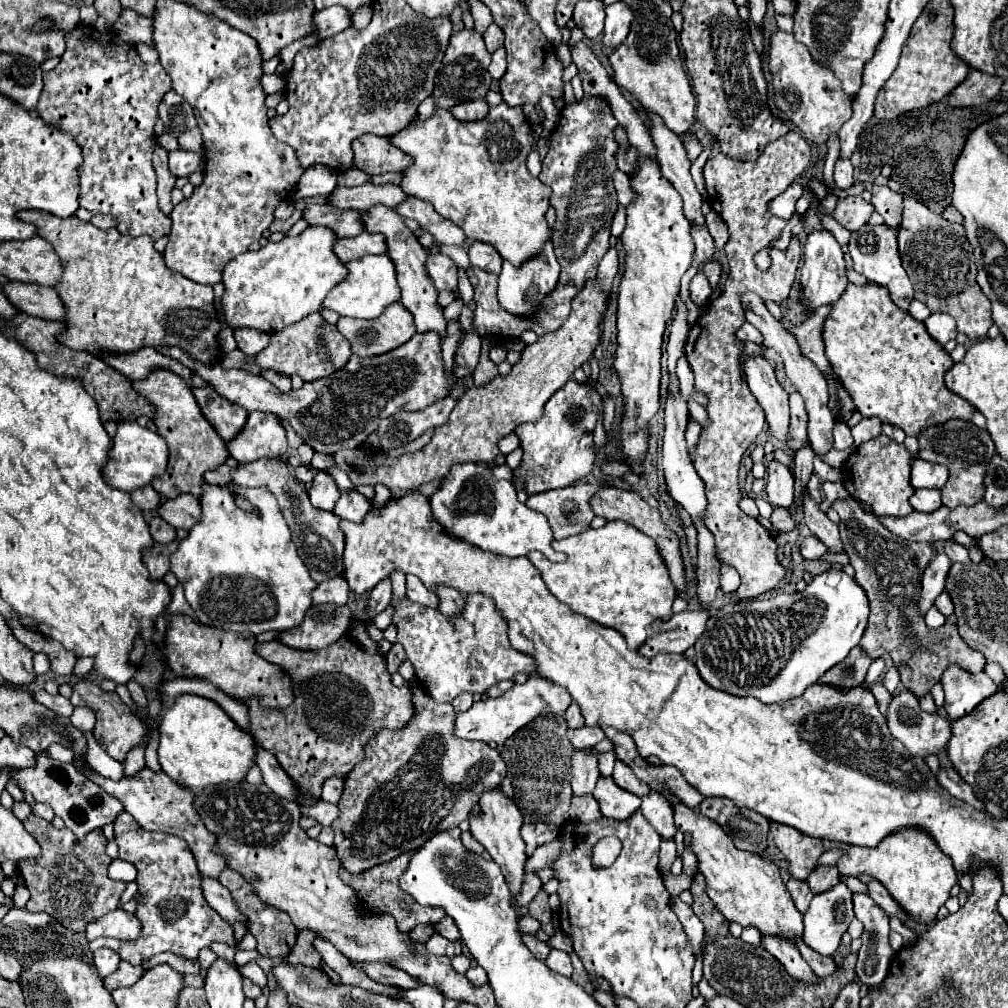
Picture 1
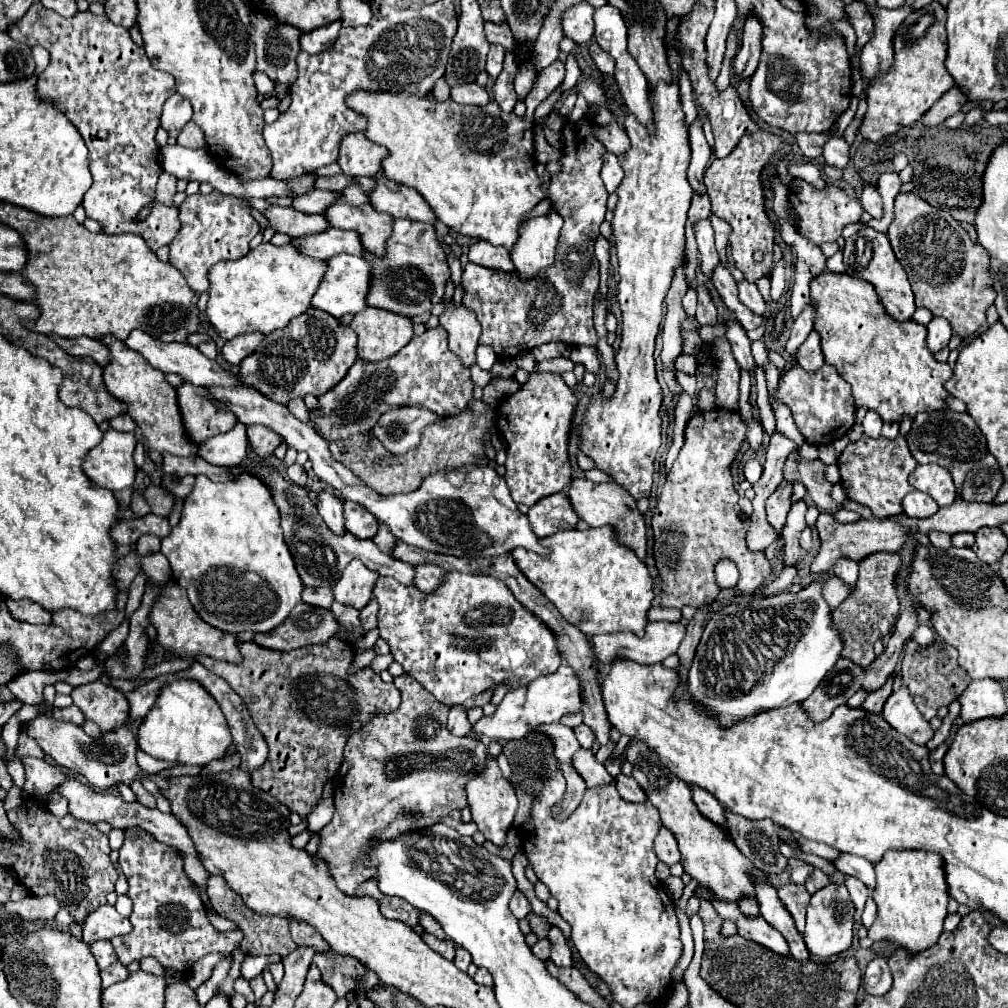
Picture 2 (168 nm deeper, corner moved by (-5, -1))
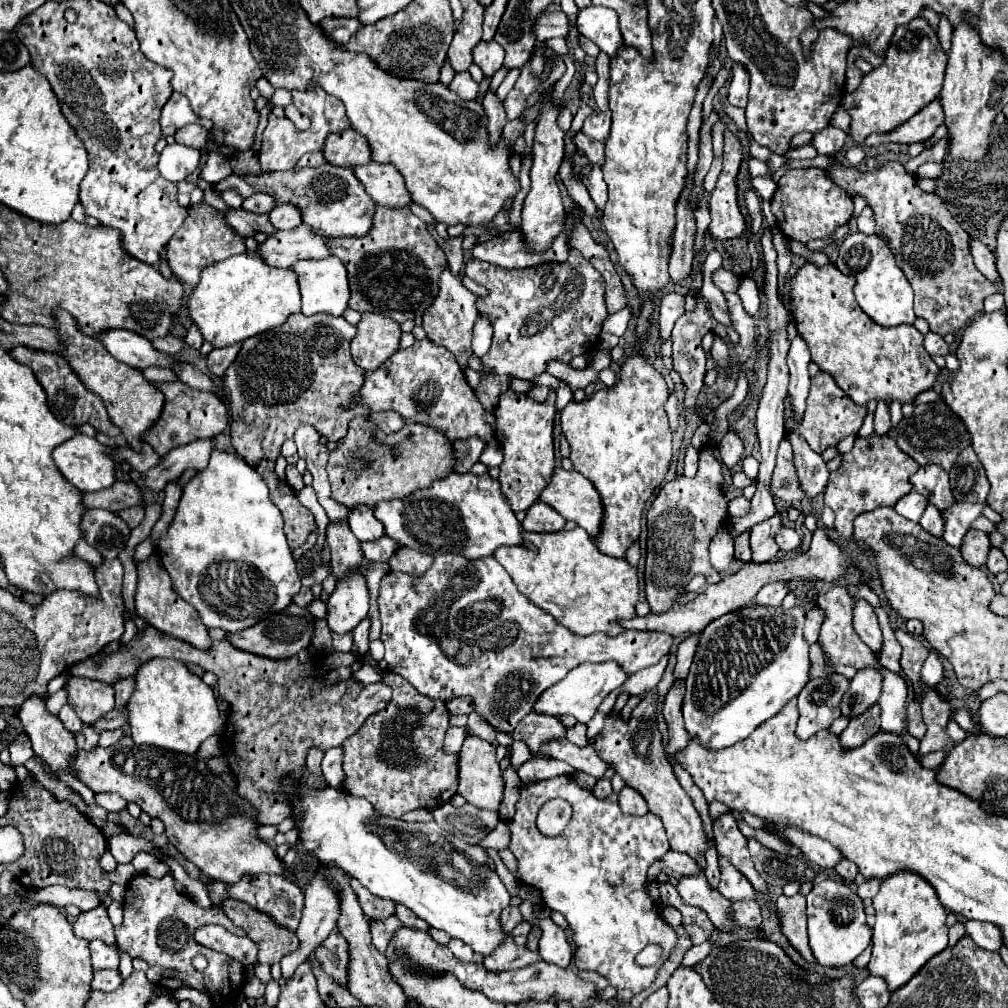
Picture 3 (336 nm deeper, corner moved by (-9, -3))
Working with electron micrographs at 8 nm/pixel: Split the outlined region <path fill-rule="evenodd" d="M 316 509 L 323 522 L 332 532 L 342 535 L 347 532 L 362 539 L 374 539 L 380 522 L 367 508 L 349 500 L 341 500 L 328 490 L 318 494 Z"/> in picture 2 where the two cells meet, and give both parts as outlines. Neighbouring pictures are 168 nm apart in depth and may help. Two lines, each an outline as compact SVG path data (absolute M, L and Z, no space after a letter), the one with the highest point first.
M322 490L317 498L316 509L326 526L336 534L342 535L345 533L343 500L338 498L334 492L328 492L328 490Z
M349 500L343 501L343 516L347 532L362 539L374 539L380 522L367 508Z

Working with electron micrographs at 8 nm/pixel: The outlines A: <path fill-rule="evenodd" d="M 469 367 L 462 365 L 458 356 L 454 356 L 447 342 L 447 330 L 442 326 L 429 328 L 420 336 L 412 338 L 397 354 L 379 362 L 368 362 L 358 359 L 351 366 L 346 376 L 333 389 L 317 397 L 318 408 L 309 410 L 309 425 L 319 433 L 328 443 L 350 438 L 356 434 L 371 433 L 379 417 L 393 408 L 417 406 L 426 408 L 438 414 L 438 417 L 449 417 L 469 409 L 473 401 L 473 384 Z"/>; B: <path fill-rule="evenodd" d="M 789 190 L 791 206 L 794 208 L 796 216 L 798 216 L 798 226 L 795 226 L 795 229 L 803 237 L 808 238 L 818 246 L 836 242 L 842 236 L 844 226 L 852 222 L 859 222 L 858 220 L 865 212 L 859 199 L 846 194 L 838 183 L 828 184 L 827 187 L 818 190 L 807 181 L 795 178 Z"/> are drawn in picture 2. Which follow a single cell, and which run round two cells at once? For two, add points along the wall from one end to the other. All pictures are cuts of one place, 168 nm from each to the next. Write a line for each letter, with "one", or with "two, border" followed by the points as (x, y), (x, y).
A: one
B: one

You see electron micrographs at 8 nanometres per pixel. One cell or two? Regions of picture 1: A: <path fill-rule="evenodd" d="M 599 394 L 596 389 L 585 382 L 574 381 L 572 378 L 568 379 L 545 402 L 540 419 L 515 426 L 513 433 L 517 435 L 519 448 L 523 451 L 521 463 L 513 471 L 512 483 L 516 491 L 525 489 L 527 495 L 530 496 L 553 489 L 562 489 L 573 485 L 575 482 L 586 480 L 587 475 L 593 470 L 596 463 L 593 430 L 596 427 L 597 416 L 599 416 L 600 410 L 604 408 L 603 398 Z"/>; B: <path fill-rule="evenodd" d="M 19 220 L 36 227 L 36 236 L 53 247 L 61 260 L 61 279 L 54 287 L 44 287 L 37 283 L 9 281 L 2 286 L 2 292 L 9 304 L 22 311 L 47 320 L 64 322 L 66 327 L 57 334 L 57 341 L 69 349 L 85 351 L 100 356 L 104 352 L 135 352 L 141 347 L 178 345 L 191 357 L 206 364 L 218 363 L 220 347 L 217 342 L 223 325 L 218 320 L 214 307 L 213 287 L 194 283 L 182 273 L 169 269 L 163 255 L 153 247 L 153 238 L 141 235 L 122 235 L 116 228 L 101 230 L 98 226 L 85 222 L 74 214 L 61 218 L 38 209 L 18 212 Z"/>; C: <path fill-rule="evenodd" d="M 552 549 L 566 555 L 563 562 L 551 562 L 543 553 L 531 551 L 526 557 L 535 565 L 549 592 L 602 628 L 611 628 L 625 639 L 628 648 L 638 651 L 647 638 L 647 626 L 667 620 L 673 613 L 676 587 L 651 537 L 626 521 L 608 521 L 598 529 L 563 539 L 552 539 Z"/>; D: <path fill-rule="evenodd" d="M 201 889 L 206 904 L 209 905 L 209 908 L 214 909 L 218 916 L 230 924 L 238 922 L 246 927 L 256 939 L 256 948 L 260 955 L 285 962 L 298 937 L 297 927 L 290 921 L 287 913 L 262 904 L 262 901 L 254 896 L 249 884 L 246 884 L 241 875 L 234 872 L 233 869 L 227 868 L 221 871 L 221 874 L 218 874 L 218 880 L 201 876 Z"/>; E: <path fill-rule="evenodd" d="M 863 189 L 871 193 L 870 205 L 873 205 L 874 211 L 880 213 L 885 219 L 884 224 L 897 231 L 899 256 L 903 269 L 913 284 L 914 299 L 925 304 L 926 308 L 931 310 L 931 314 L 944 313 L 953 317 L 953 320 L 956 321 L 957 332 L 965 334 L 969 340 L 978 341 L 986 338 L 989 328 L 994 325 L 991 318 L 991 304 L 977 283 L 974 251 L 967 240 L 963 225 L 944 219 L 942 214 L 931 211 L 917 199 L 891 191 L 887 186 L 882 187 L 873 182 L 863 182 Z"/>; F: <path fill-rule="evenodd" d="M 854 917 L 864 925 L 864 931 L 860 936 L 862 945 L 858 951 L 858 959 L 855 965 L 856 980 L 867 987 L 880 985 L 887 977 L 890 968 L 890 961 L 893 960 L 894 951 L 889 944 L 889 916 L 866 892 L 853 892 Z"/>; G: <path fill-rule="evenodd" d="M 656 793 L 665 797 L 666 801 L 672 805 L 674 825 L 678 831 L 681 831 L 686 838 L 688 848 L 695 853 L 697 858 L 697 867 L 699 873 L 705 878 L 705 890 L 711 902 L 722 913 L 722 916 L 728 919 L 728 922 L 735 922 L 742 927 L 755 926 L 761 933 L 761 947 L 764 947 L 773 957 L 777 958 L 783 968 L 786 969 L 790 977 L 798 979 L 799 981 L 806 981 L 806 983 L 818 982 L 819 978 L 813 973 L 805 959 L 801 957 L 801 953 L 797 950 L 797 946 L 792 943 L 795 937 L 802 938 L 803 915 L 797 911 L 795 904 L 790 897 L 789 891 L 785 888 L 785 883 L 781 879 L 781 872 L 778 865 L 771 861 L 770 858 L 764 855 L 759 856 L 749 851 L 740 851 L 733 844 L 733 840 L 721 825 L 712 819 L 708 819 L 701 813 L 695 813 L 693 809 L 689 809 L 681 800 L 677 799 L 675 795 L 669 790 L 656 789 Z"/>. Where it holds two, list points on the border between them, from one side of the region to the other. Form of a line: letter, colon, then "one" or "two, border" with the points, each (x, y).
A: one
B: two, border (54, 287), (64, 307), (64, 321)
C: one
D: two, border (217, 880), (229, 891), (233, 902), (244, 917), (245, 926)
E: two, border (902, 194), (901, 217), (896, 229)
F: one
G: two, border (761, 934), (772, 933), (791, 940)

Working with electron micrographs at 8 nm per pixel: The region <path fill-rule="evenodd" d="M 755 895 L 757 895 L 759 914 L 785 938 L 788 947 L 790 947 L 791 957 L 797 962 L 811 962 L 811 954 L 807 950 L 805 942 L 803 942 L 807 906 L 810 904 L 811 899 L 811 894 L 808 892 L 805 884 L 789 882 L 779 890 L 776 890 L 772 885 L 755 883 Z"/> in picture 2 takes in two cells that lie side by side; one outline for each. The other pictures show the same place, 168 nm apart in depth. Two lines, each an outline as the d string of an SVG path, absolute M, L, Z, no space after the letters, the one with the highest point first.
M789 882L777 890L780 901L794 917L796 929L803 933L805 929L807 906L810 904L811 894L805 884Z
M755 883L755 895L759 914L785 938L791 957L797 962L811 962L811 954L803 942L803 933L796 929L794 917L780 901L776 888L766 883Z

